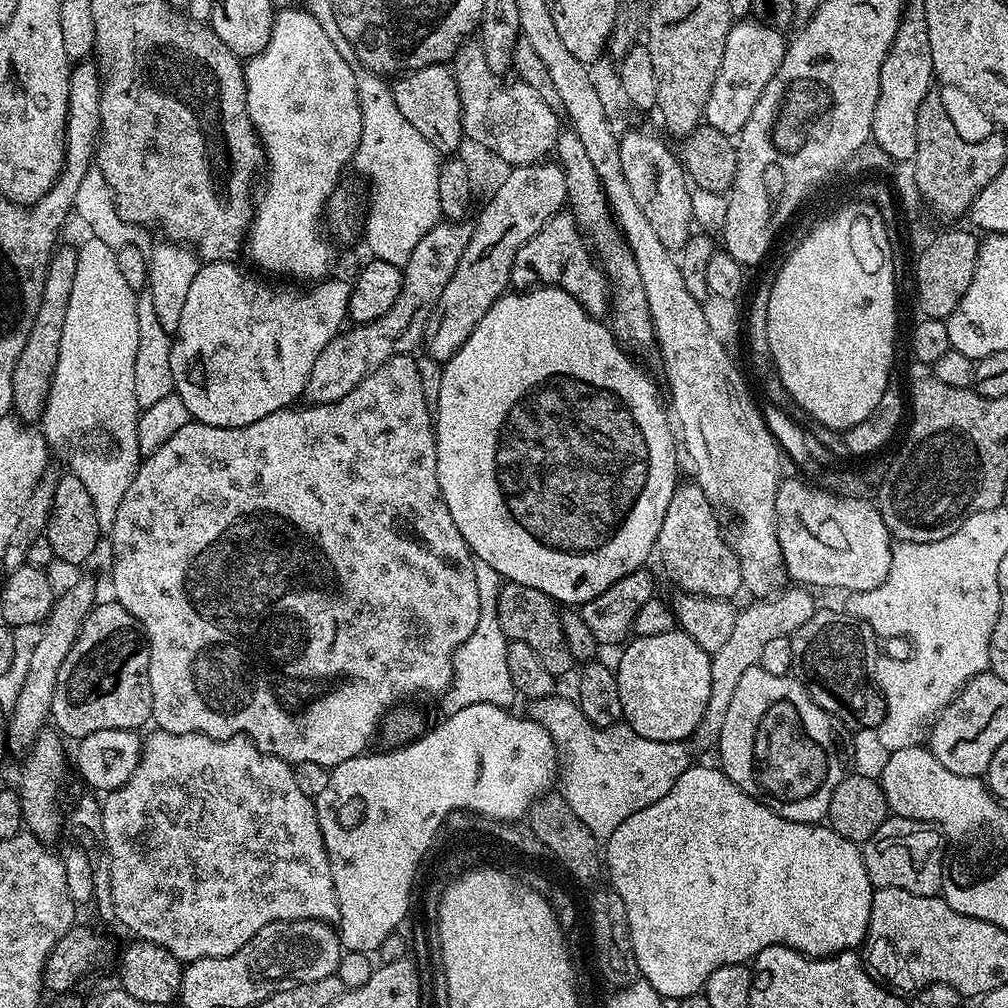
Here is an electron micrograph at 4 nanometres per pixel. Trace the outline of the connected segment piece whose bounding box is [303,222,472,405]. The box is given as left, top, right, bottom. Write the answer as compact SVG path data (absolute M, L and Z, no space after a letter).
M441 222L436 224L414 246L414 254L402 265L404 281L402 290L398 294L398 302L390 306L390 310L385 316L380 316L376 320L357 323L356 328L349 327L341 331L333 340L318 354L318 362L314 362L314 370L310 370L310 378L304 387L303 399L309 405L332 404L336 400L341 400L358 382L362 382L373 368L380 368L392 356L402 356L411 353L415 344L421 343L422 337L428 327L428 320L432 317L434 306L438 306L438 298L442 298L442 290L446 290L446 282L454 278L454 270L458 270L458 262L466 250L466 246L472 237L472 229L464 222Z

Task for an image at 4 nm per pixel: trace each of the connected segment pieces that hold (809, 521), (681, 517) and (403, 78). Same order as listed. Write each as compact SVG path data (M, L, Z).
M781 479L776 499L776 529L782 546L784 571L797 585L813 589L844 586L850 593L874 590L886 578L892 561L893 537L882 522L882 514L871 499L838 496L828 488L803 484L800 480Z
M695 482L681 483L674 490L670 498L670 506L666 506L666 518L662 518L662 530L658 530L654 552L657 557L660 555L660 564L664 567L665 574L680 587L681 593L732 600L735 592L741 591L742 572L738 566L738 558L722 531L722 521L716 509L708 501L700 485Z
M447 63L431 64L425 68L419 68L417 72L409 72L401 75L391 85L392 97L398 106L398 110L434 146L441 154L456 154L460 143L465 143L466 137L462 126L462 110L460 99L456 89L456 78Z

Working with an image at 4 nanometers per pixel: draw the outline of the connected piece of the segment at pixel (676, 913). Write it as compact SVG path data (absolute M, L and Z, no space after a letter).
M693 763L680 775L678 782L658 802L646 806L638 814L630 814L614 834L606 841L602 852L606 861L606 872L612 875L611 887L615 888L626 906L626 918L630 926L632 949L640 967L640 976L661 998L681 1000L701 991L714 970L727 964L748 964L755 961L756 955L775 944L784 944L796 952L802 952L809 958L823 958L838 952L851 952L865 943L870 922L873 887L866 874L863 851L853 840L842 838L834 829L819 824L799 824L790 822L774 814L764 804L760 804L750 794L746 794L719 767L707 768L704 764Z

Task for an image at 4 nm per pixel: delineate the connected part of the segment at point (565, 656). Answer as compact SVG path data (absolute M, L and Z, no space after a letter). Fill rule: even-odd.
M505 583L498 594L498 626L502 626L509 640L526 642L526 646L542 658L542 666L546 666L552 676L563 678L574 667L570 646L566 646L566 638L562 634L558 605L542 594L542 590L534 590L534 586Z

